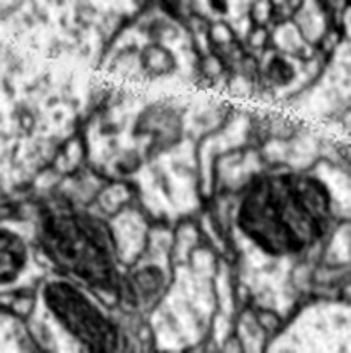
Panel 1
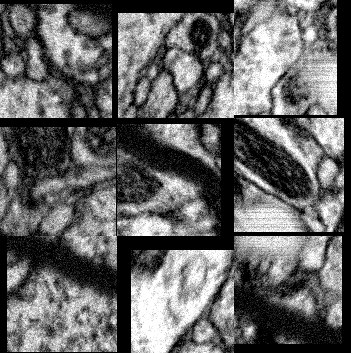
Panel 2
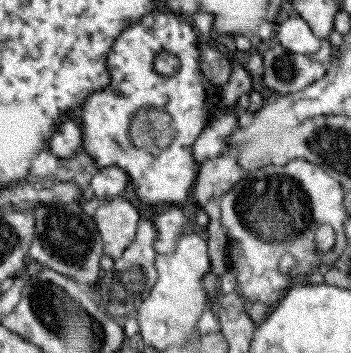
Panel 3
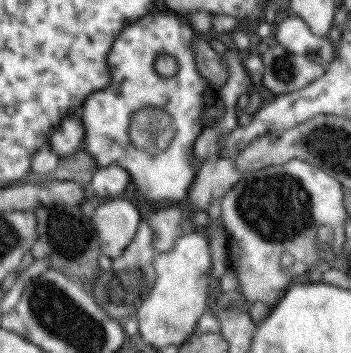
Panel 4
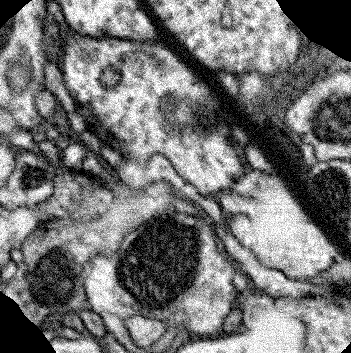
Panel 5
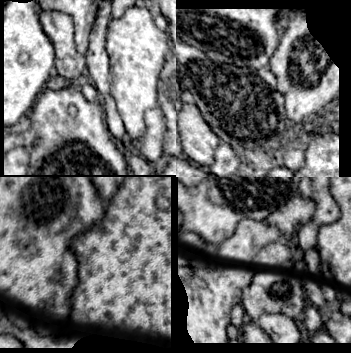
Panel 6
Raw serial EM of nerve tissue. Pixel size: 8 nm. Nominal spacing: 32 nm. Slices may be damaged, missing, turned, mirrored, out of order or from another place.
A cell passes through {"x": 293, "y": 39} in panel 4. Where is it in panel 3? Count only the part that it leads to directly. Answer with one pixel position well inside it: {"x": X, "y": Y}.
{"x": 295, "y": 35}

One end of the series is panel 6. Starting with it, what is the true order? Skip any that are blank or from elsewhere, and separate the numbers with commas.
6, 5, 1, 2, 3, 4

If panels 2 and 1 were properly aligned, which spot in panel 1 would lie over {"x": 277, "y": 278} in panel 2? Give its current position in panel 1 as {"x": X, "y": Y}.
{"x": 186, "y": 226}

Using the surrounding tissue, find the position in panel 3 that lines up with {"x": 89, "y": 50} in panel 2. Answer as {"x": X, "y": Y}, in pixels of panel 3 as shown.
{"x": 165, "y": 37}

